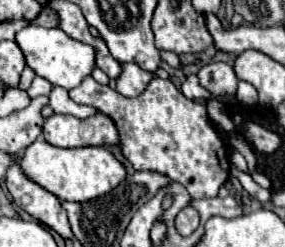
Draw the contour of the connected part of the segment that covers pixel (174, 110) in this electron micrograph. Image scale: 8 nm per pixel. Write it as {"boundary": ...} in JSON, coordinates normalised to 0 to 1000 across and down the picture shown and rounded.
{"boundary":[[[305,304],[277,352],[242,360],[242,393],[263,417],[333,433],[396,482],[418,530],[425,611],[481,692],[579,700],[656,757],[677,806],[761,798],[768,757],[804,725],[796,611],[733,490],[719,425],[656,401],[593,320],[537,312],[488,393],[446,401],[382,344],[347,344]]]}

